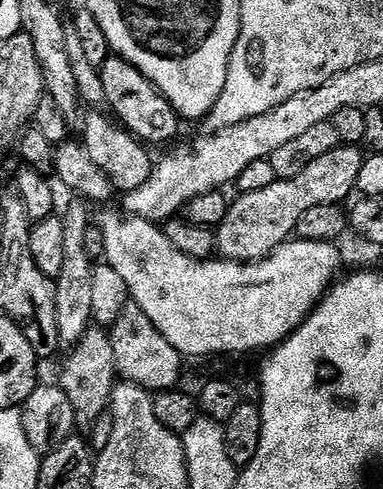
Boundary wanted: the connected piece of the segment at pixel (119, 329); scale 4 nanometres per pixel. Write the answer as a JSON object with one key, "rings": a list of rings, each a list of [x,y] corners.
{"rings":[[[128,303],[119,314],[109,332],[109,341],[115,350],[115,366],[122,381],[137,384],[150,394],[167,392],[180,385],[177,383],[181,380],[181,353],[167,342],[167,338],[163,338],[163,334],[159,334],[159,330],[155,330],[155,322],[151,322],[137,304]]]}

